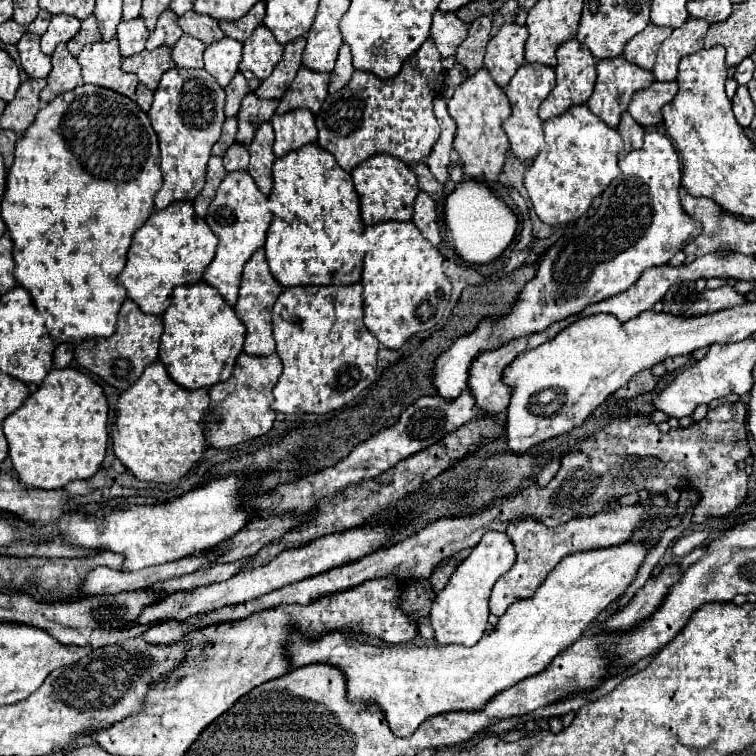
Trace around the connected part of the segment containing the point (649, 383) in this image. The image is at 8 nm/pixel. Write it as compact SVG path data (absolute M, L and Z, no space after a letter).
M643 370L643 372L635 374L635 376L631 378L631 382L629 382L625 388L617 390L615 394L617 394L619 398L629 400L629 398L635 398L635 396L639 396L639 394L643 394L643 392L651 392L651 390L657 386L657 382L659 382L659 378L657 378L651 370Z

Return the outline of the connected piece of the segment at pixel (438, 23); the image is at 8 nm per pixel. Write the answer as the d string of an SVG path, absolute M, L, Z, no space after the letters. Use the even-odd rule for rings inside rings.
M435 12L431 38L441 56L453 56L467 36L467 26L451 12Z

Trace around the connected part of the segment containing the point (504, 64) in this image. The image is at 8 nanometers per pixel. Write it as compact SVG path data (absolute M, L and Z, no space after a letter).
M503 24L499 32L489 40L485 52L485 68L501 88L505 88L515 76L517 68L525 64L525 40L527 28L517 24Z

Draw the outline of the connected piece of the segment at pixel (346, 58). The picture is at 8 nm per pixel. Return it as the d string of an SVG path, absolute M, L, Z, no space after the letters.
M343 44L343 46L339 48L337 66L335 66L335 70L331 72L329 92L333 94L333 92L337 92L339 88L343 88L343 86L349 82L349 78L351 78L353 70L355 70L355 68L353 68L353 64L351 64L351 50L349 50L349 46L347 46L347 44Z

